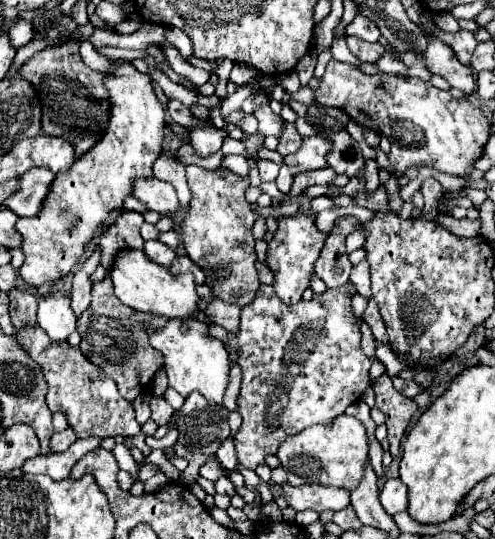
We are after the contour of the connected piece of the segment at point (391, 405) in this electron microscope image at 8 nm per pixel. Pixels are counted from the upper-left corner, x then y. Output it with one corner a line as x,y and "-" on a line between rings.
387,374
379,376
373,382
373,390
375,390
375,402
377,408
387,416
387,430
389,430
389,442
391,442
391,454
393,458
399,456
399,444
401,438
405,434
405,428
409,426
411,416
417,412
417,404
401,394
397,394
397,390
393,390
391,378

